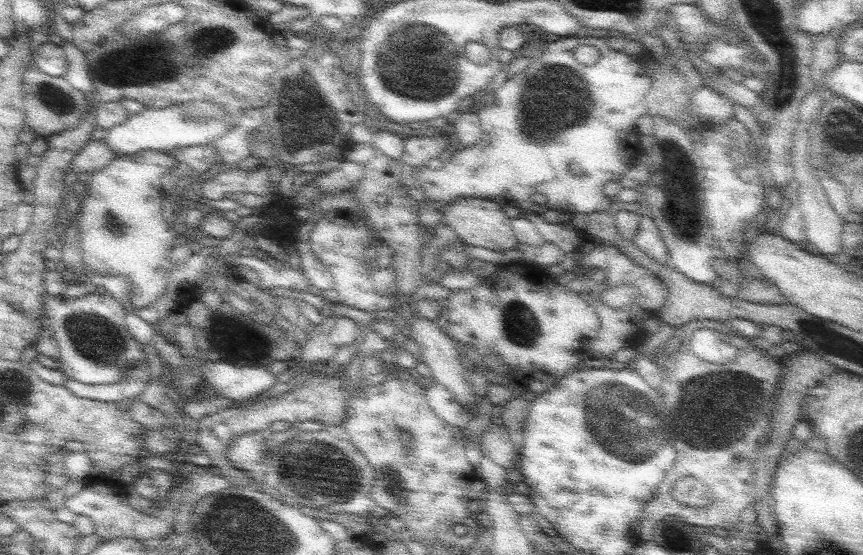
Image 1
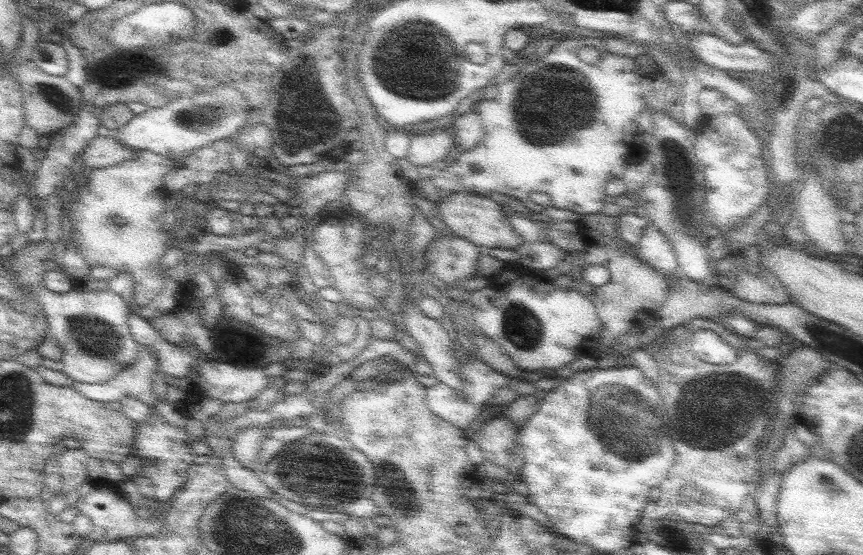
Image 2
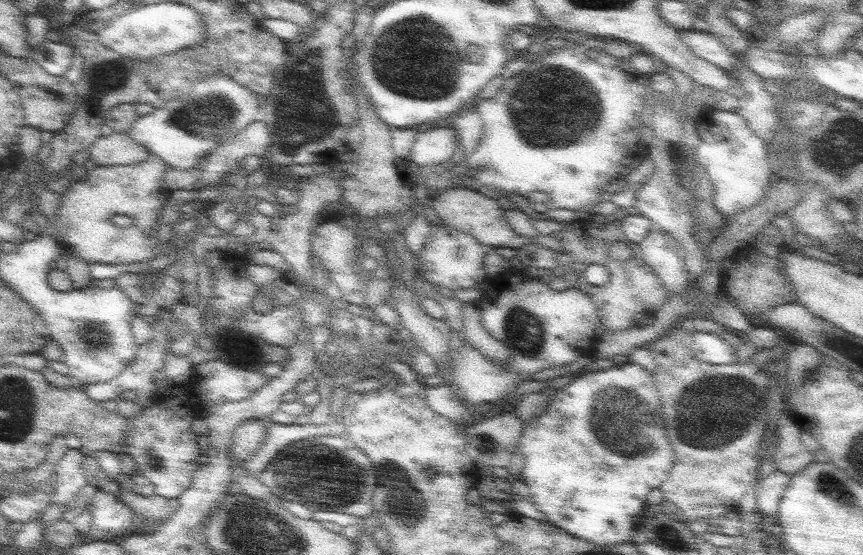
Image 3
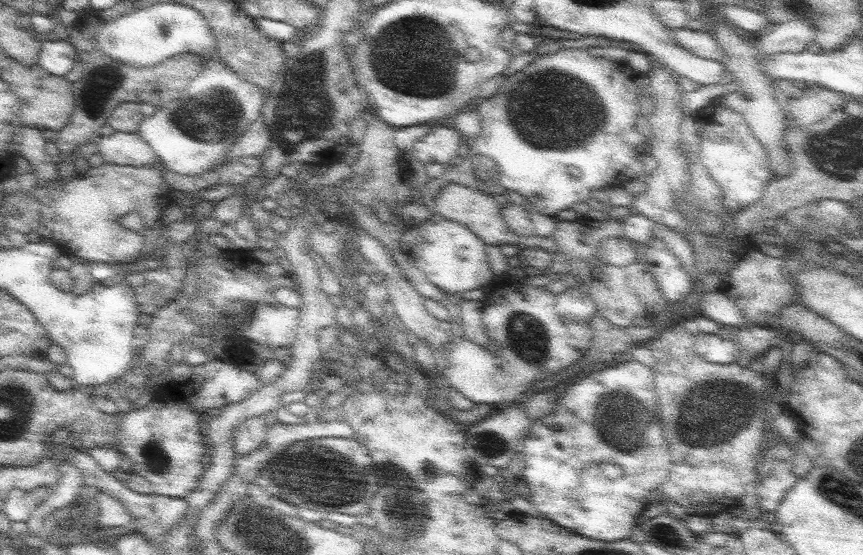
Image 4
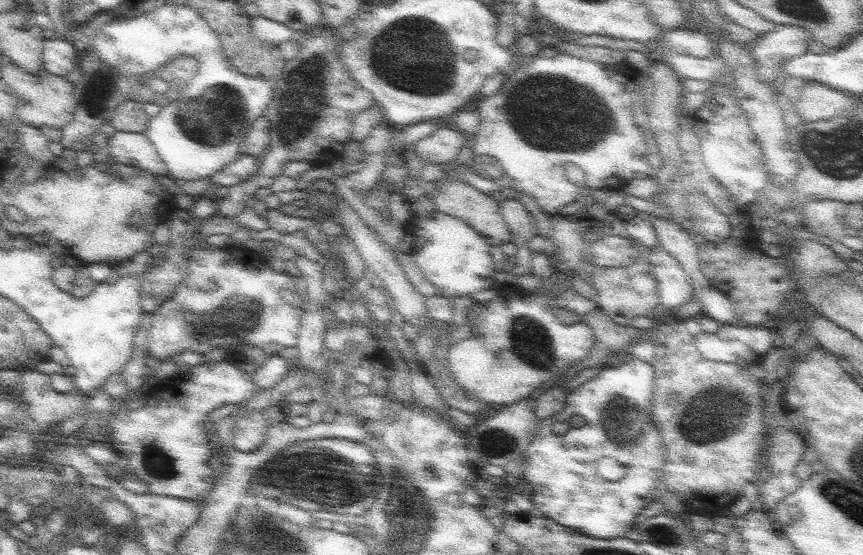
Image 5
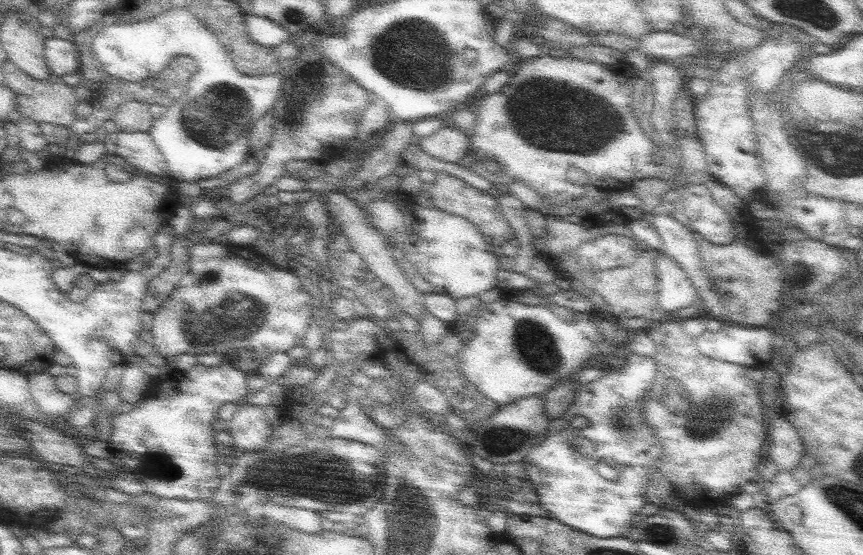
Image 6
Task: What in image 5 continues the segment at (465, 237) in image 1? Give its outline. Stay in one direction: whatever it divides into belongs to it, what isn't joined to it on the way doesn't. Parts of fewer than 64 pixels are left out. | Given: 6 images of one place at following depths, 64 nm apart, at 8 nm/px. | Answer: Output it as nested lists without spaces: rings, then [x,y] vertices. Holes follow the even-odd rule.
[[[463,180],[441,182],[431,202],[435,204],[435,210],[439,210],[439,212],[443,212],[447,216],[453,216],[457,220],[465,220],[475,232],[479,232],[485,238],[487,246],[497,246],[499,248],[503,244],[513,242],[513,234],[511,234],[511,230],[509,230],[509,226],[507,226],[507,222],[505,222],[505,218],[501,214],[501,204],[495,202],[491,196],[479,192],[477,188],[469,186]]]

